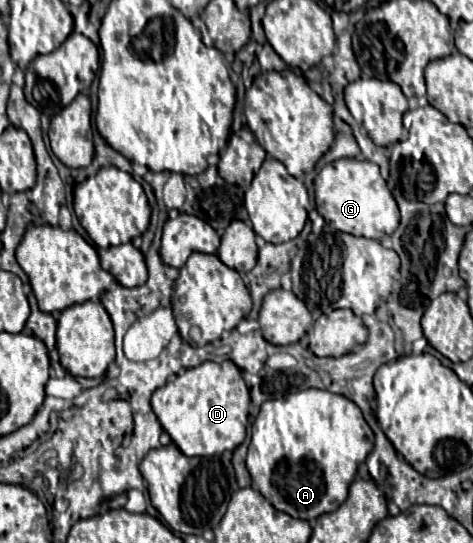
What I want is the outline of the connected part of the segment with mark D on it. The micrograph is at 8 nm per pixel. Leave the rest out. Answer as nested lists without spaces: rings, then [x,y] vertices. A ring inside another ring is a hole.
[[[230,360],[220,364],[202,362],[196,368],[182,370],[182,374],[152,394],[150,404],[162,428],[186,456],[222,454],[234,450],[246,438],[250,392],[240,370]]]

